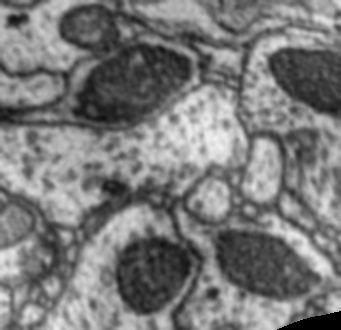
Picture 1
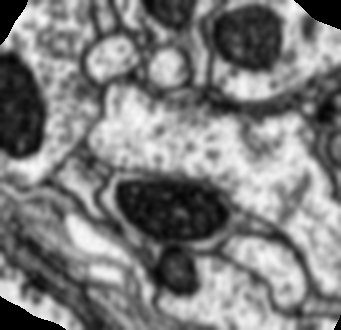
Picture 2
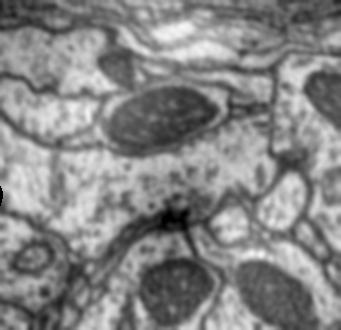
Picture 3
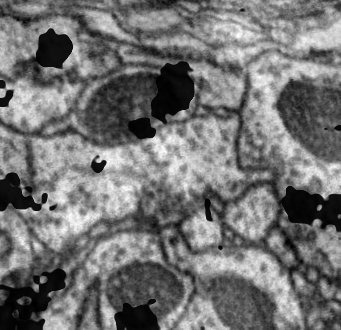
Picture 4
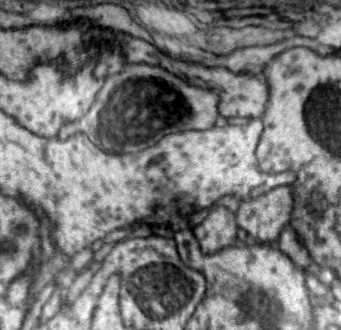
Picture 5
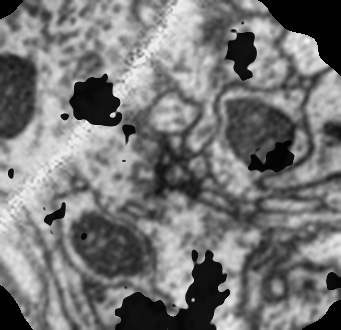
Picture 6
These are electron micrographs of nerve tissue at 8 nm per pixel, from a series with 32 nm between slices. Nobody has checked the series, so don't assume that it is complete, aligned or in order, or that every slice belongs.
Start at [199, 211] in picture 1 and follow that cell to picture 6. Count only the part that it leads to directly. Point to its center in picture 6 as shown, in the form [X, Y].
[170, 113]

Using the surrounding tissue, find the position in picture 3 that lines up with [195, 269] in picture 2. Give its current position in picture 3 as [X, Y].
[105, 79]

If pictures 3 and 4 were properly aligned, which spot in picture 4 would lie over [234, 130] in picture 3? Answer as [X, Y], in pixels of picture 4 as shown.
[201, 131]

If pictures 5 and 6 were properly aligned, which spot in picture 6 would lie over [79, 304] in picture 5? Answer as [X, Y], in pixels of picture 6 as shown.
[311, 196]

